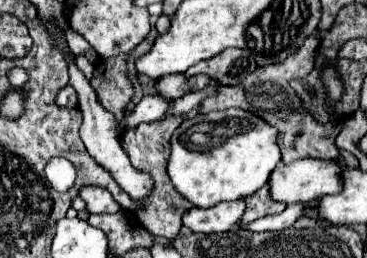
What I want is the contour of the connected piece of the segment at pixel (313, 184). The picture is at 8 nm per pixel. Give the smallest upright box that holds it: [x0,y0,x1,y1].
[270,158,346,202]

